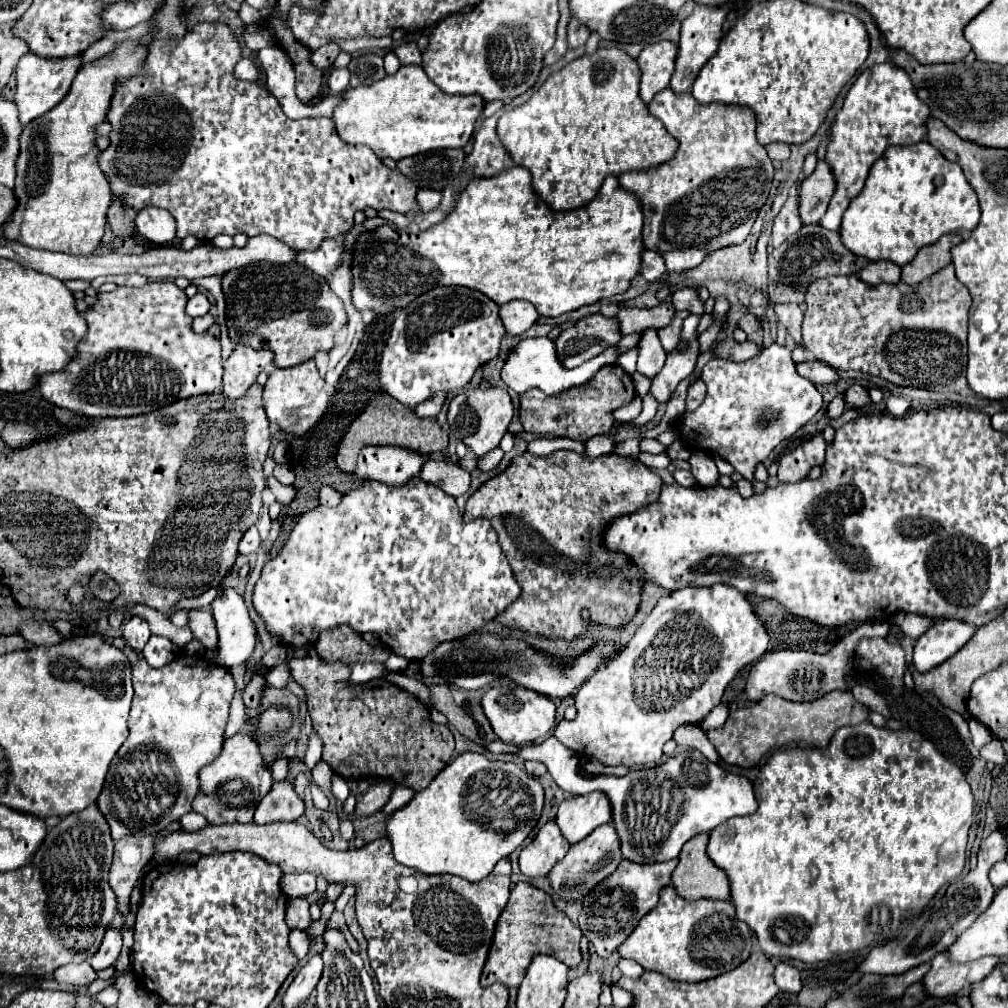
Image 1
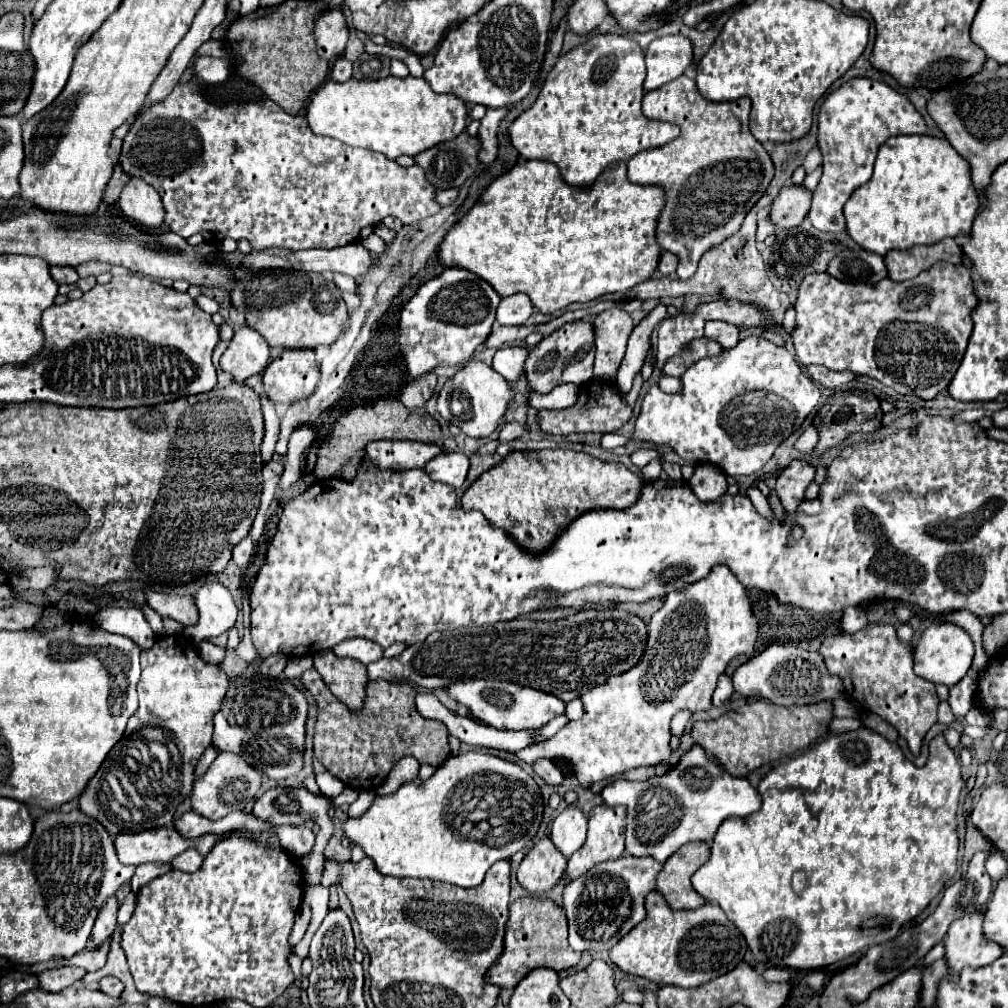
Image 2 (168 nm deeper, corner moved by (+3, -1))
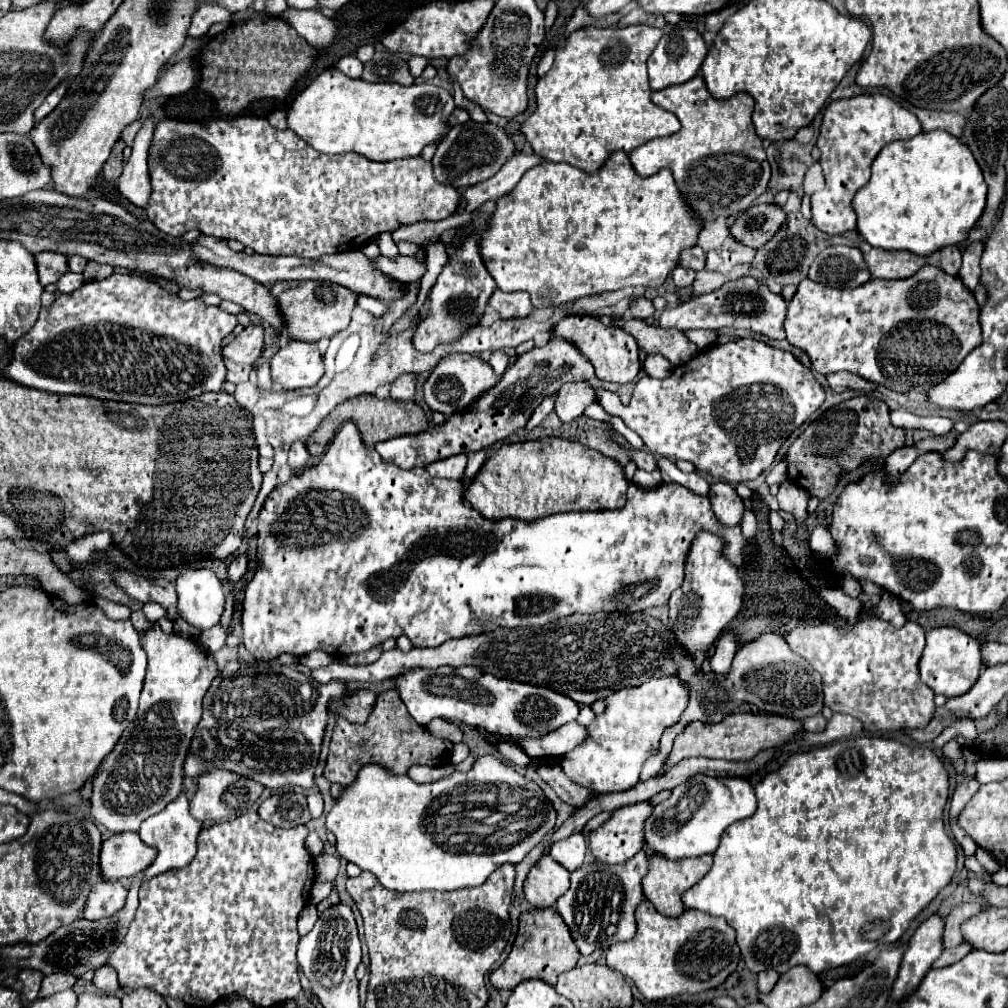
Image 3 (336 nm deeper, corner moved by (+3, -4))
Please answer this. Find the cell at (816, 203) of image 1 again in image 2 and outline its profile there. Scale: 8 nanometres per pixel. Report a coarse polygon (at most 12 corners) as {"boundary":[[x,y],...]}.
{"boundary":[[787,185],[773,201],[771,221],[797,227],[811,209],[813,191]]}

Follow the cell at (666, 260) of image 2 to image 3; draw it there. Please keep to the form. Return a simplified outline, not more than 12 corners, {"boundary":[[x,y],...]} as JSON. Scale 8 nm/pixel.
{"boundary":[[699,246],[683,250],[677,266],[699,272],[705,252]]}

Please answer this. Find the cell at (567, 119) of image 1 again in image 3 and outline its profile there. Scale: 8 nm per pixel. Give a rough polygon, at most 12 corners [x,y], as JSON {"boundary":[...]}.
{"boundary":[[585,26],[535,86],[535,154],[597,172],[679,130],[651,102],[665,28]]}

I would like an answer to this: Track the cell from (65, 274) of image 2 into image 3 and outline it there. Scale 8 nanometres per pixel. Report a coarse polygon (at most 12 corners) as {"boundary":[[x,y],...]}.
{"boundary":[[59,252],[35,254],[41,286],[55,284],[67,272]]}

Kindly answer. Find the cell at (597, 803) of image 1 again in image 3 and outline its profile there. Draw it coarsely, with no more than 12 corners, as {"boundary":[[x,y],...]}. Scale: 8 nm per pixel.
{"boundary":[[571,834],[551,848],[551,858],[573,872],[587,852],[583,834]]}

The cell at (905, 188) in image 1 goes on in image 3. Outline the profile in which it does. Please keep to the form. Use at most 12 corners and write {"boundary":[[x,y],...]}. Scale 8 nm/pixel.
{"boundary":[[945,130],[887,144],[855,194],[871,246],[963,242],[987,184]]}

